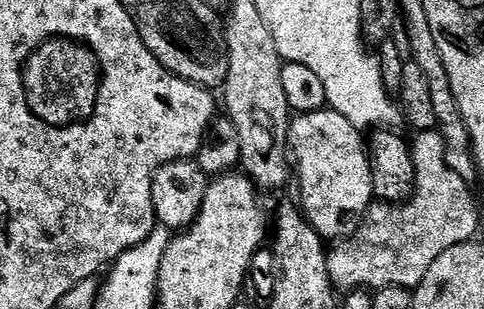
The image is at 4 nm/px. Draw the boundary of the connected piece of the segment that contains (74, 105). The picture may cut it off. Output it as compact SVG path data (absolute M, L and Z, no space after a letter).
M51 33L37 43L27 69L31 105L39 115L53 123L67 123L87 115L101 101L107 83L107 69L99 49L85 37L73 33Z

